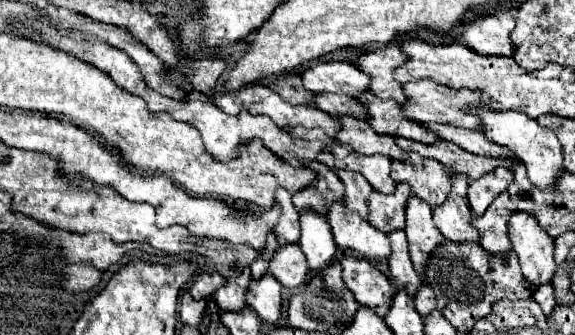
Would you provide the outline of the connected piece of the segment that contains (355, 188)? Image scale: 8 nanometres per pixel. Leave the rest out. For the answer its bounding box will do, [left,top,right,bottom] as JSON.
[336,168,372,218]

